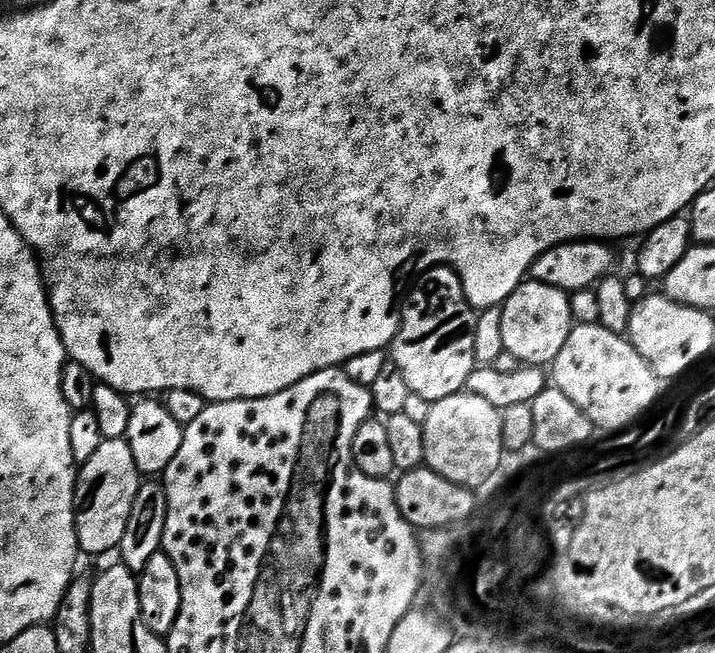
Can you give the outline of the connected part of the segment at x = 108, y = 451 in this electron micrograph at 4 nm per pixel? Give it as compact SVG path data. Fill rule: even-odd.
M104 439L98 450L94 450L94 455L79 465L76 477L76 539L81 553L89 552L92 556L100 556L103 552L115 553L119 549L122 534L126 534L126 522L130 522L130 510L134 510L136 496L142 491L140 480L142 481L142 474L136 468L134 454L127 439Z

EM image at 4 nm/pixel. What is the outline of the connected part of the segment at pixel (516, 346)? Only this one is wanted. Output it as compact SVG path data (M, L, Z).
M531 278L505 298L501 307L504 350L524 366L550 366L558 358L574 327L569 293Z

